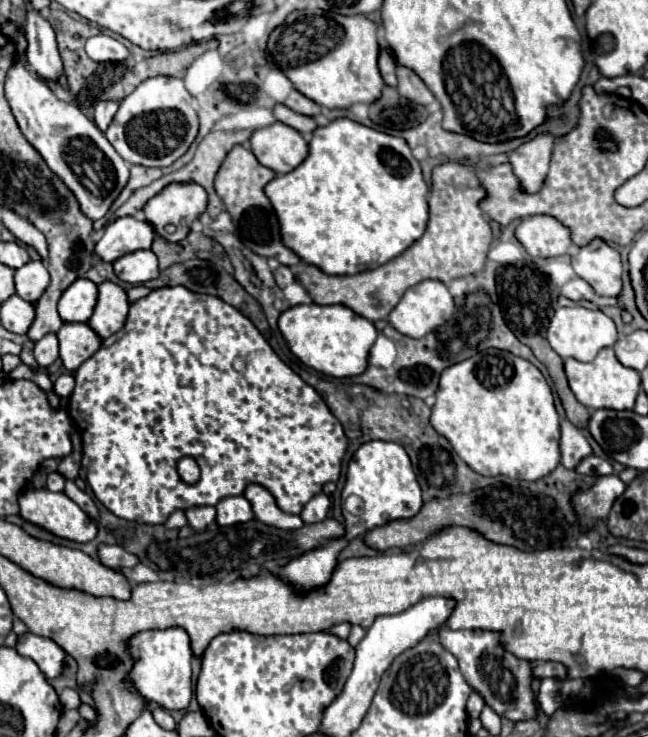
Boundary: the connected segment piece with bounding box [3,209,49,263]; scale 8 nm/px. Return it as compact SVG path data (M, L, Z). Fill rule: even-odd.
M3 209L3 225L5 225L21 243L33 247L33 249L41 255L43 263L47 263L47 259L49 259L47 241L45 241L45 237L43 237L29 221L23 221L23 217L11 213L9 209Z

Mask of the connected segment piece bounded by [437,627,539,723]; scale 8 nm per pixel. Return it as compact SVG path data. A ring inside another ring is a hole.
M449 627L439 629L439 643L453 653L453 657L459 661L459 667L471 685L475 693L479 693L485 699L485 705L489 705L499 717L505 717L509 721L529 721L537 719L537 701L533 693L533 663L515 657L509 653L501 643L499 631L483 631L483 629L465 629L465 631L453 631Z

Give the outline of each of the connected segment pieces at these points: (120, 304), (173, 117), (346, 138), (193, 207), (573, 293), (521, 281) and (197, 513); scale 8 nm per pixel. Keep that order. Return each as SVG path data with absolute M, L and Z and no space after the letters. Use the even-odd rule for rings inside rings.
M101 283L97 285L97 289L99 289L97 305L87 325L101 339L107 339L123 327L127 311L129 311L129 301L125 291L115 283Z
M151 77L119 103L119 109L107 129L107 139L131 165L169 167L195 141L197 129L197 111L193 109L193 99L183 81L175 77Z
M335 119L313 131L307 159L291 173L277 175L265 185L279 229L281 241L307 265L319 267L329 275L353 275L375 269L401 255L417 241L427 225L427 185L421 175L419 161L411 155L405 139L365 127L351 119Z
M171 183L159 195L145 203L143 215L149 225L169 243L187 237L189 225L205 211L207 193L197 183ZM167 225L175 225L175 233L167 233Z
M575 277L571 279L569 283L565 283L561 287L561 295L573 299L573 301L579 301L579 299L587 299L587 301L595 301L595 291L591 289L591 285L587 281L583 281L581 277Z
M515 263L515 265L503 265L497 269L497 293L499 293L499 305L503 309L503 317L509 325L509 329L527 345L531 347L531 351L535 353L535 357L547 367L553 383L555 383L555 391L567 411L567 419L577 425L577 427L585 427L589 421L589 409L585 405L581 405L573 391L567 385L567 377L563 371L563 359L551 349L543 329L549 323L547 315L551 309L551 289L549 289L549 277L545 273L541 273L535 263Z
M191 507L185 511L187 525L195 531L203 531L209 523L215 521L215 507Z

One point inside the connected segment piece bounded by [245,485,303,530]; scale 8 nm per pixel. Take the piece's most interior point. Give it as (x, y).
(264, 506)

